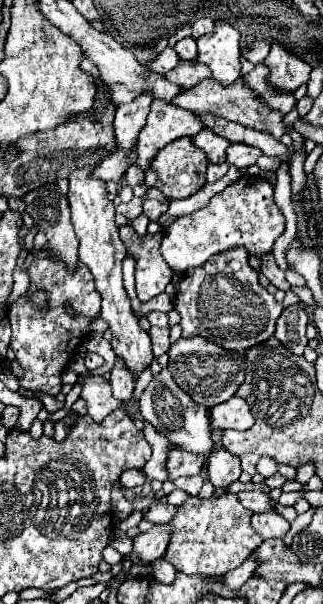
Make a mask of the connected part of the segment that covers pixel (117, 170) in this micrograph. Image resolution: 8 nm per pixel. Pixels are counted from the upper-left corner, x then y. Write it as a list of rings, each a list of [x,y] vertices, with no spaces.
[[[136,147],[130,151],[130,155],[126,155],[124,149],[116,149],[94,169],[94,175],[100,181],[114,181],[116,185],[120,185],[124,171],[134,163],[136,163]]]

